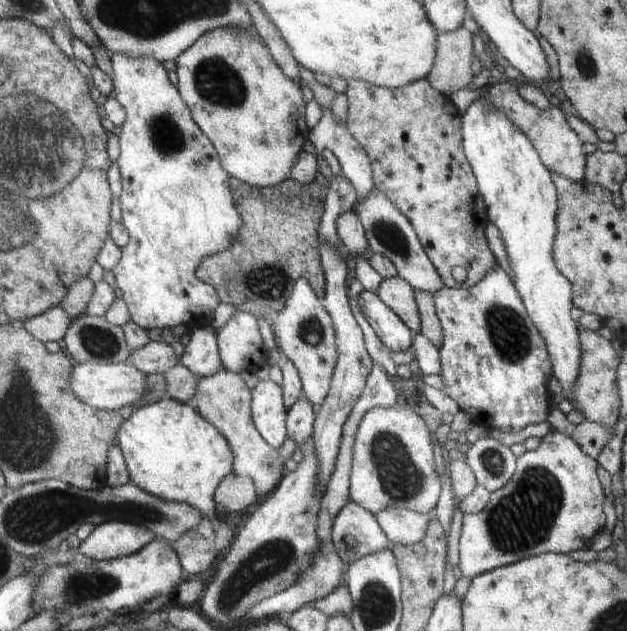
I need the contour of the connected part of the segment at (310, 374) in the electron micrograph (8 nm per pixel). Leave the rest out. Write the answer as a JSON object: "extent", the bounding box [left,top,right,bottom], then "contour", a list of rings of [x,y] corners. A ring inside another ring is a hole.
{"extent":[272,277,341,406],"contour":[[[306,277],[297,280],[293,295],[284,311],[272,322],[281,351],[299,368],[305,396],[316,406],[322,406],[333,390],[333,380],[341,355],[338,329],[324,300]]]}

